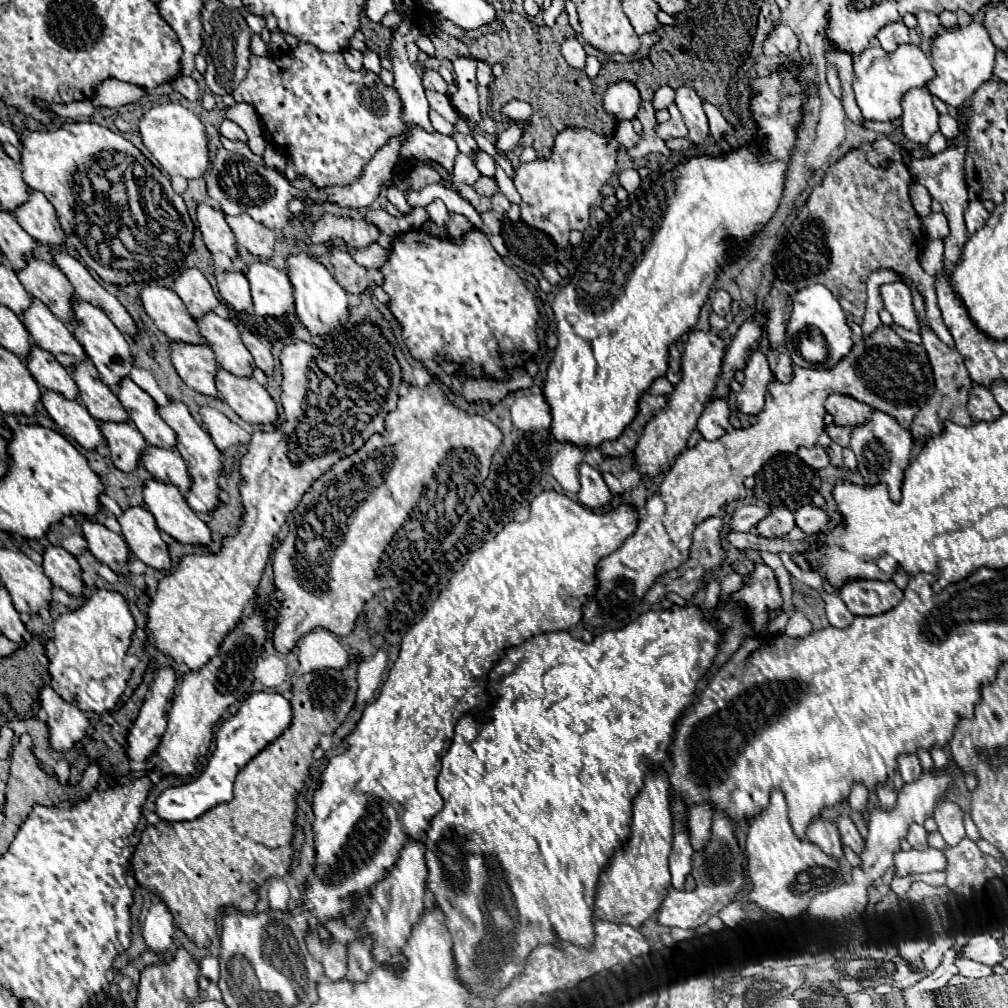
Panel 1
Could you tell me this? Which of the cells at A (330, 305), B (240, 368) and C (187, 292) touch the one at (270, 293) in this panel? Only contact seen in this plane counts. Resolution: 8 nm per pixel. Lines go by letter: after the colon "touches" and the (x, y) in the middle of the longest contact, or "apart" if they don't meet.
A: touches (293, 290)
B: apart
C: apart

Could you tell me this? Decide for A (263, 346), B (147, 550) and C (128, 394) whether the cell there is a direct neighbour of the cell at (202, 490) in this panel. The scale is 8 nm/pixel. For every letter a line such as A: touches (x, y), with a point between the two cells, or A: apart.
A: apart
B: apart
C: touches (168, 425)

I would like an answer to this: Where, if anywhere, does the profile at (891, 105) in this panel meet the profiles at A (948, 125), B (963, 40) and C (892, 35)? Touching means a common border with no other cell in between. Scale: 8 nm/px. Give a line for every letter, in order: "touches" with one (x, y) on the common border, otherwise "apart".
A: apart
B: touches (933, 67)
C: touches (888, 51)

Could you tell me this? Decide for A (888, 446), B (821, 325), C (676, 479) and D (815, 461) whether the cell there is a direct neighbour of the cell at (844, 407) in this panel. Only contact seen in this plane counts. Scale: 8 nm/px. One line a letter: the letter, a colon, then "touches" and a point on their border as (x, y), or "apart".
A: touches (864, 423)
B: apart
C: touches (849, 397)
D: apart

